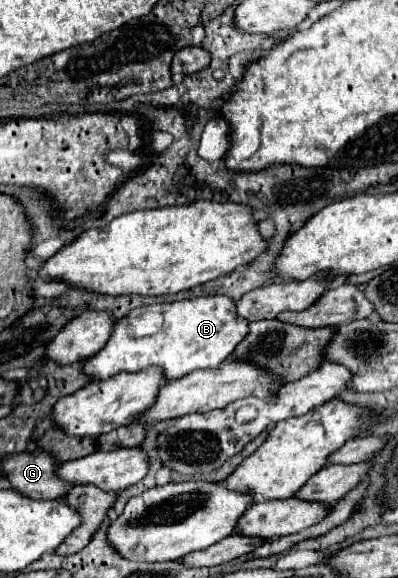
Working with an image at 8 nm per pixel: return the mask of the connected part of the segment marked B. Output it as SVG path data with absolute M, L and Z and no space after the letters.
M224 295L196 297L196 299L136 307L126 317L116 319L112 335L106 341L106 345L96 355L82 361L82 373L88 375L92 381L104 381L122 371L136 373L136 371L144 371L148 367L160 367L164 379L172 381L172 379L180 379L196 369L214 369L232 355L234 347L238 345L238 341L242 341L246 337L246 331L248 331L248 321L238 317L234 307L236 307L236 303Z

